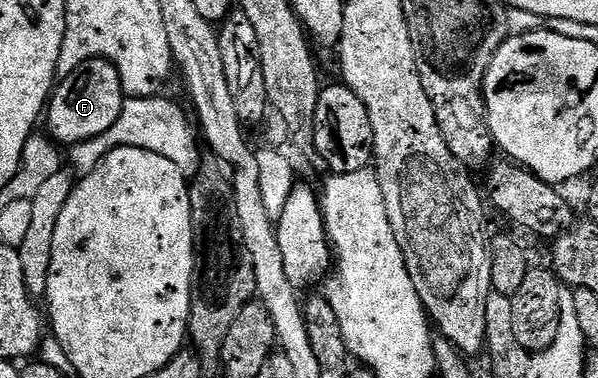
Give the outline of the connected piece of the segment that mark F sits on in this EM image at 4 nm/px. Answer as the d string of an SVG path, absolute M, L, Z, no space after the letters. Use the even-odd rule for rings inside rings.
M89 58L88 60L84 60L71 74L65 75L55 85L50 96L50 101L44 111L44 126L46 122L47 130L45 130L45 133L55 143L61 144L66 148L71 148L78 142L88 141L93 137L100 136L108 128L112 127L112 124L116 122L116 118L120 116L123 101L122 81L120 80L118 69L106 58Z

